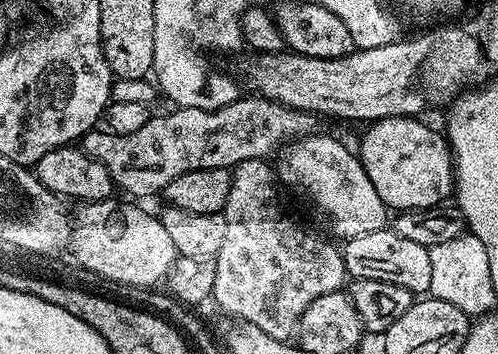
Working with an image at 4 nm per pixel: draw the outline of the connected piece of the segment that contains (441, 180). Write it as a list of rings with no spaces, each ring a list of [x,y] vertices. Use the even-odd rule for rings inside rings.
[[[393,117],[371,121],[362,134],[360,161],[372,188],[387,208],[394,212],[403,210],[428,210],[437,207],[452,194],[452,155],[449,145],[441,133],[429,130],[417,117]]]

